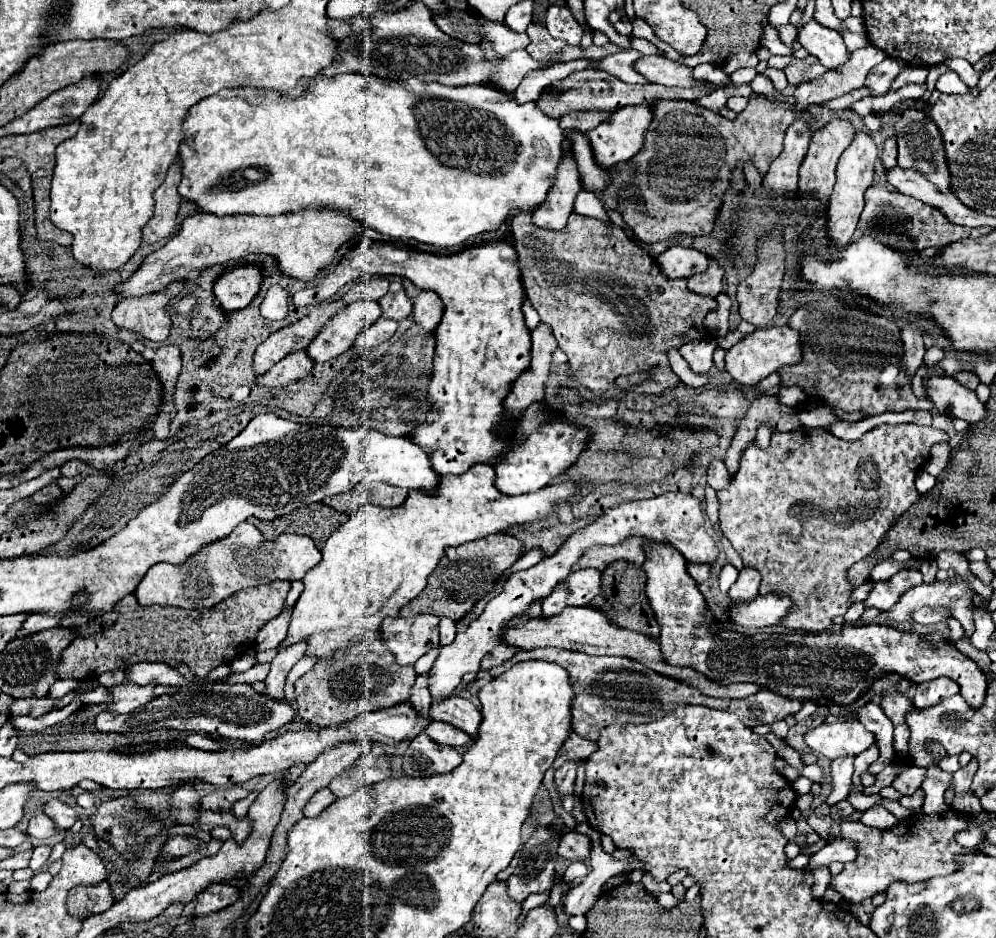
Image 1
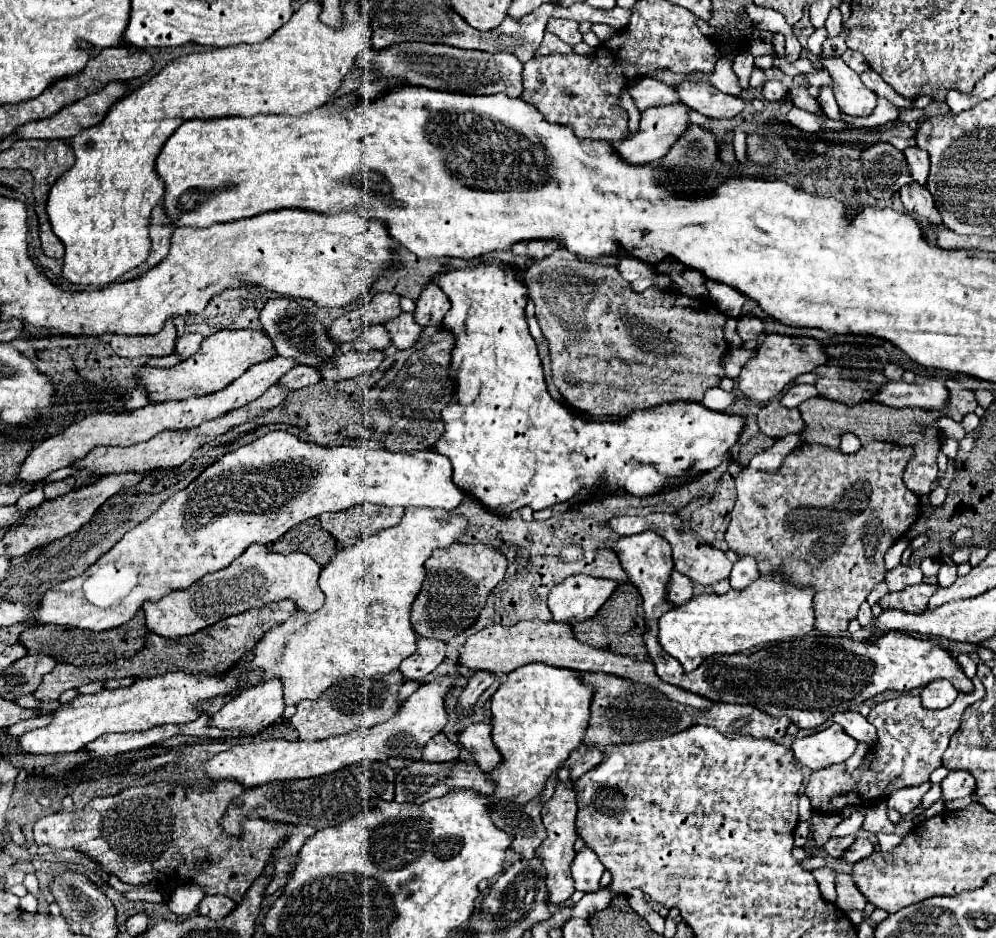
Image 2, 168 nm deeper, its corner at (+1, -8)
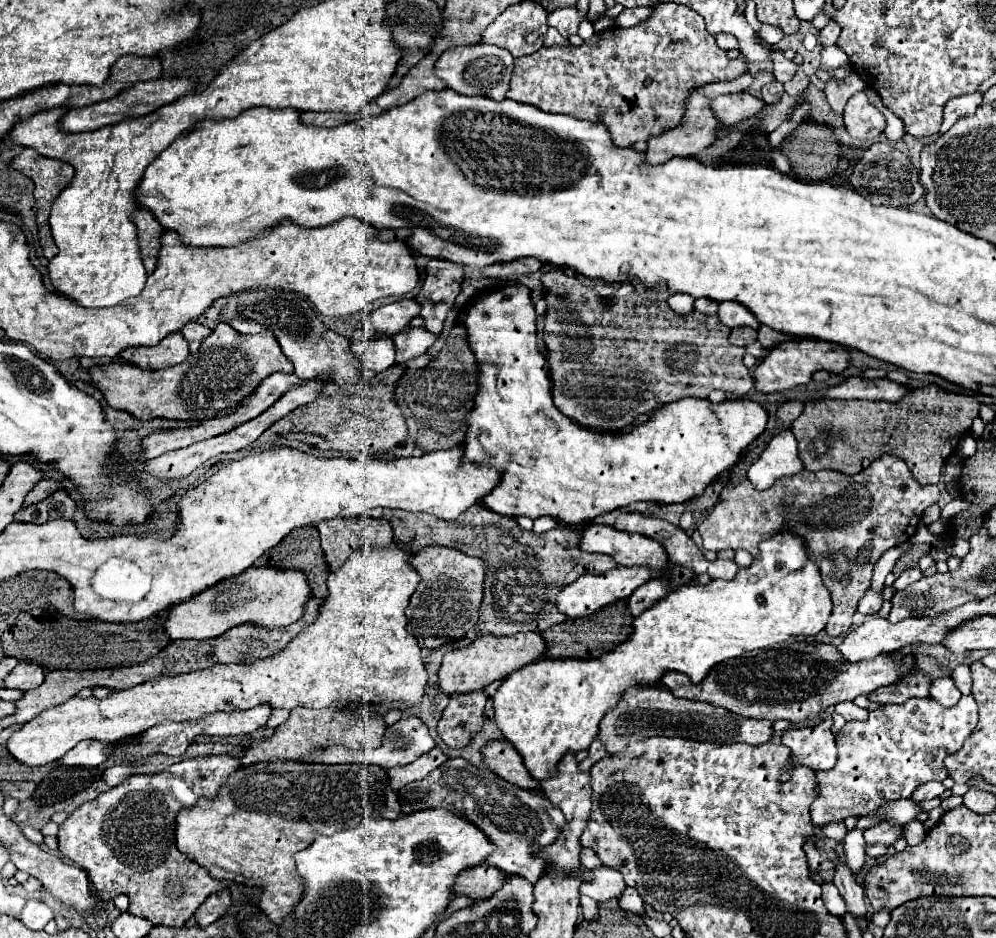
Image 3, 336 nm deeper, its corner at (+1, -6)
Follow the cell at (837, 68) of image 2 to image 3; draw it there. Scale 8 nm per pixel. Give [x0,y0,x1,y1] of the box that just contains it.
[844,91,886,139]

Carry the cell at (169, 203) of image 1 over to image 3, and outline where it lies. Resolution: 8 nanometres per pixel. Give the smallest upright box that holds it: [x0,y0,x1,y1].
[132,209,164,275]

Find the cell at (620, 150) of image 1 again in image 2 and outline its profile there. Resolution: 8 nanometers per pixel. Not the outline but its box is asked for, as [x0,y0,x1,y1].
[612,103,690,165]

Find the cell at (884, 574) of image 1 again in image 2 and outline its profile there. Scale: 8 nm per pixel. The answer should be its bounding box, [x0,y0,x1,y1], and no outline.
[886,565,922,591]

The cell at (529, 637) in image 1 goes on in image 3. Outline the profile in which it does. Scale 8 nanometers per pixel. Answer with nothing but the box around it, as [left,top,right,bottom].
[440,631,546,693]

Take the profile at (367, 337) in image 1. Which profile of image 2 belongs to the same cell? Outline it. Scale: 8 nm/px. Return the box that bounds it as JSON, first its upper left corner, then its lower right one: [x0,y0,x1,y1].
[260,297,384,381]

